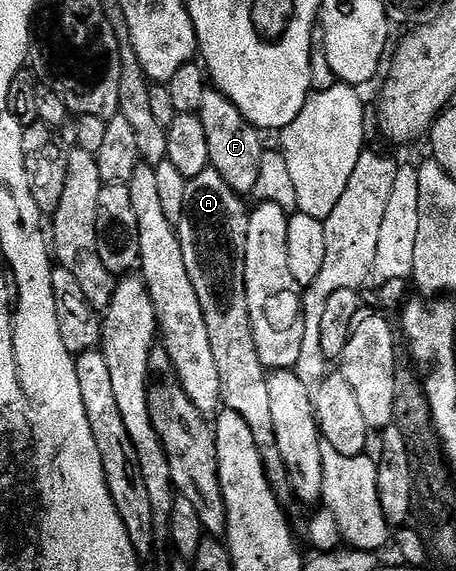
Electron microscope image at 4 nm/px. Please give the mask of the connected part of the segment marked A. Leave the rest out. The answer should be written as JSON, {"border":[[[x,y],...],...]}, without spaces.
{"border":[[[209,168],[198,172],[198,176],[189,179],[186,184],[186,197],[184,203],[182,203],[182,220],[175,223],[176,235],[179,236],[180,243],[182,244],[182,260],[186,260],[186,272],[190,272],[190,282],[194,286],[194,292],[198,292],[198,304],[202,306],[202,316],[206,318],[206,332],[210,332],[210,348],[214,352],[214,365],[218,368],[218,380],[220,381],[220,401],[227,409],[238,412],[238,416],[242,416],[242,420],[246,420],[246,425],[250,428],[250,432],[254,432],[254,444],[258,444],[260,449],[268,483],[272,485],[272,490],[276,493],[277,498],[287,500],[287,498],[291,499],[293,497],[293,492],[292,486],[288,482],[286,464],[278,452],[278,444],[274,436],[274,419],[270,412],[270,388],[268,387],[269,371],[262,364],[262,360],[258,356],[258,348],[254,344],[250,312],[248,311],[248,301],[246,300],[245,274],[240,274],[240,250],[246,252],[246,232],[248,231],[248,215],[250,213],[249,207],[244,207],[244,202],[245,199],[233,192],[233,189],[226,184],[226,180],[222,179],[222,176],[216,170]]]}

